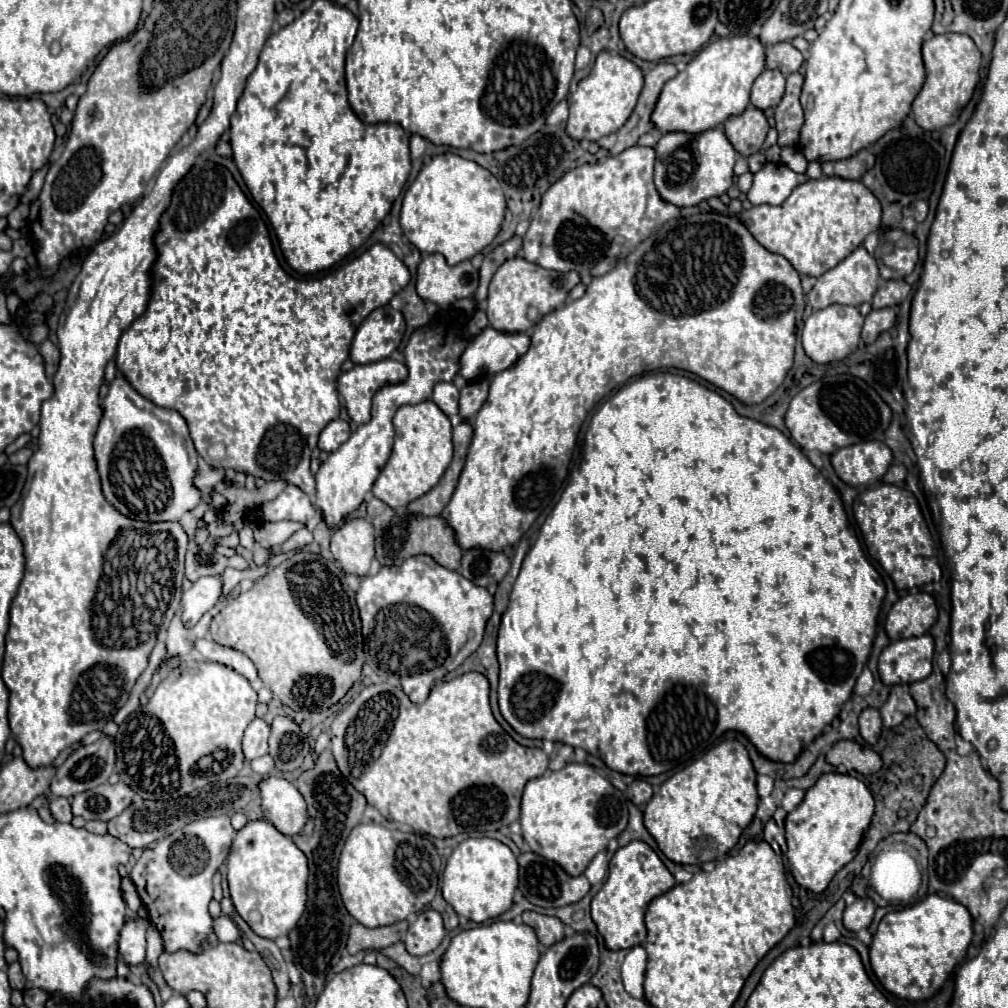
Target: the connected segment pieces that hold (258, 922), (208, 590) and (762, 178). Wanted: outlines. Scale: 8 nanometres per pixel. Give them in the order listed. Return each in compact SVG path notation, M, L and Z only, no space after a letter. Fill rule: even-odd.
M266 820L248 822L236 832L226 868L232 902L238 914L258 936L274 940L278 936L286 936L294 924L298 924L306 908L308 860L290 836L284 836Z
M206 576L196 580L192 588L182 594L180 612L184 626L194 626L200 620L200 616L218 602L220 594L222 594L222 580L218 576Z
M770 162L754 174L754 184L748 190L748 200L752 204L782 204L782 200L790 196L790 190L805 181L805 174L795 173L785 165Z

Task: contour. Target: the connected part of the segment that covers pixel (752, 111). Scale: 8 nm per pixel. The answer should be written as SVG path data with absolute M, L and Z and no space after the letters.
M748 106L742 114L730 116L724 122L724 132L734 144L736 152L740 152L742 156L750 156L762 150L768 132L768 120L760 108Z

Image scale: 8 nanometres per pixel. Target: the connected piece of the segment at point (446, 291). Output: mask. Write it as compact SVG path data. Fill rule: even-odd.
M426 254L418 266L416 290L426 302L442 308L468 298L478 288L478 270L470 260L448 266L442 254Z

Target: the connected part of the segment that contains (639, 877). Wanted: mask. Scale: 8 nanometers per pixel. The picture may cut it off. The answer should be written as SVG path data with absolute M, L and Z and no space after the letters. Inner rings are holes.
M632 840L628 842L628 846L622 846L610 860L608 880L592 898L592 920L596 922L598 932L604 936L606 948L634 948L644 944L646 908L652 898L668 892L674 884L674 876L646 842Z

